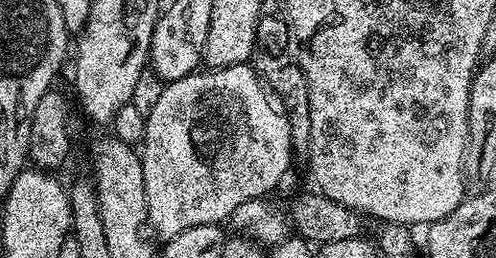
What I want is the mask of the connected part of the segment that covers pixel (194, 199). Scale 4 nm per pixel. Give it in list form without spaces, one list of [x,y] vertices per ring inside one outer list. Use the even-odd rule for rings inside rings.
[[[247,63],[200,69],[167,83],[161,97],[157,97],[157,105],[153,105],[145,118],[147,124],[141,158],[147,221],[150,230],[160,235],[160,240],[177,237],[177,233],[185,233],[185,229],[193,229],[197,225],[222,224],[230,220],[237,205],[270,196],[270,191],[286,177],[291,167],[293,152],[289,121],[273,102],[254,66]]]

